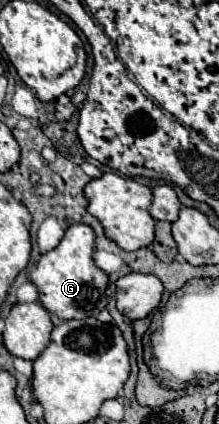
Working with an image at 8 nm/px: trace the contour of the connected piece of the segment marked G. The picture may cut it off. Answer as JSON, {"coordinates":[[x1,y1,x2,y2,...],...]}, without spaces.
{"coordinates":[[70,225,60,241,60,245,44,253,30,273,30,281,38,287,40,305,56,315,60,321,96,317,106,307,106,285,108,277,102,269,94,265,94,231,88,225]]}

